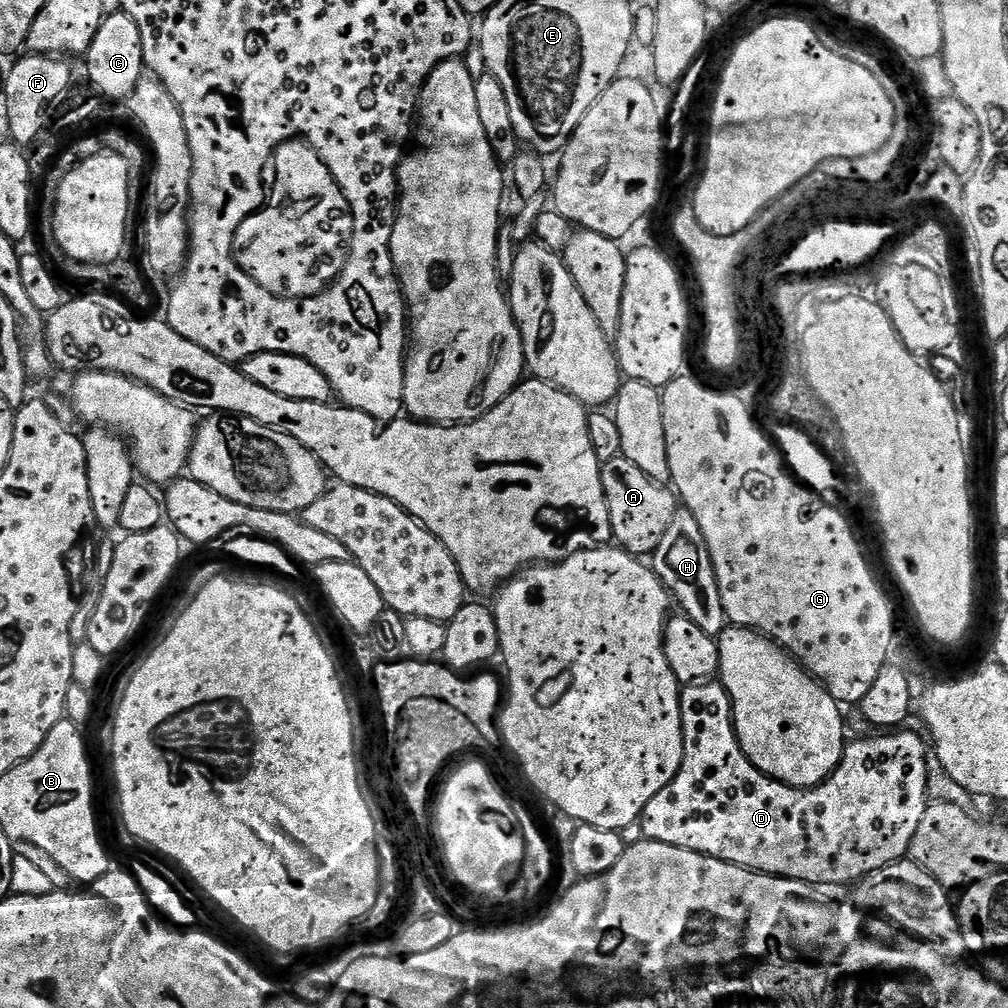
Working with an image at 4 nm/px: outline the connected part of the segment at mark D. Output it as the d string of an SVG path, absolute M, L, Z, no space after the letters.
M701 682L681 687L680 705L682 706L682 742L684 743L682 766L678 766L678 774L674 774L674 778L666 786L666 790L654 794L654 798L650 798L650 802L646 802L646 810L638 821L638 828L644 831L641 832L643 839L662 842L666 846L678 846L682 850L700 852L703 856L718 858L727 864L737 864L743 868L749 868L751 872L765 872L768 876L800 880L809 886L815 886L815 884L848 884L847 886L852 886L863 876L874 874L874 870L882 870L882 866L890 866L894 862L905 859L911 853L912 839L914 834L918 834L918 826L922 823L922 814L926 814L930 803L926 786L930 748L923 735L920 737L916 732L892 730L887 734L872 734L876 736L868 736L865 740L856 740L853 744L852 741L845 743L844 757L840 760L840 765L829 774L828 779L822 781L816 788L792 788L788 784L771 780L746 758L736 737L736 727L732 717L732 699L723 684Z

